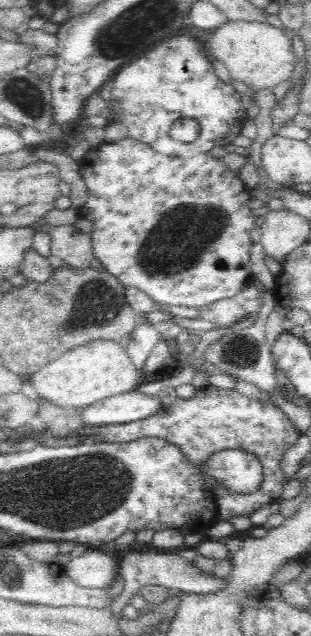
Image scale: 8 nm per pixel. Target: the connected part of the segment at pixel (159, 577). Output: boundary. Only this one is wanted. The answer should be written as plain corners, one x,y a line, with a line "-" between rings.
136,546
131,549
130,553
121,555
117,559
119,560
119,573
123,578
125,588
108,606
112,617
117,619
122,616
121,610
128,604
129,598
133,594
139,593
139,588
147,585
161,586
161,588
171,589
174,592
201,595
223,593
230,586
229,578
216,577
196,568
193,563
179,556
178,552
159,553
149,547

